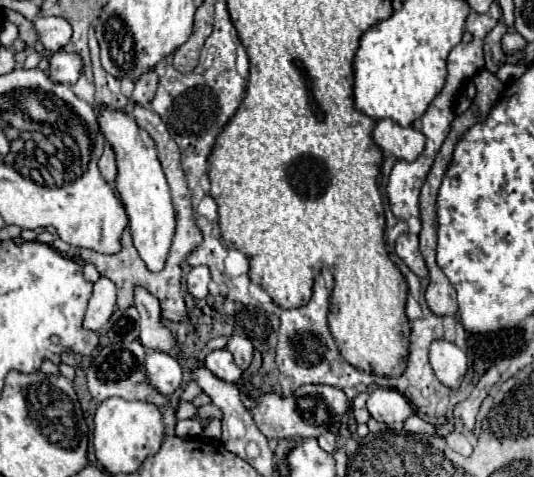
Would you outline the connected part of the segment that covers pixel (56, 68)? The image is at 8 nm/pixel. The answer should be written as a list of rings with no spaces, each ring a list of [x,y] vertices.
[[[56,51],[50,57],[50,69],[48,69],[48,77],[54,83],[64,83],[64,85],[74,85],[78,81],[82,73],[82,59],[72,53],[72,51]]]

